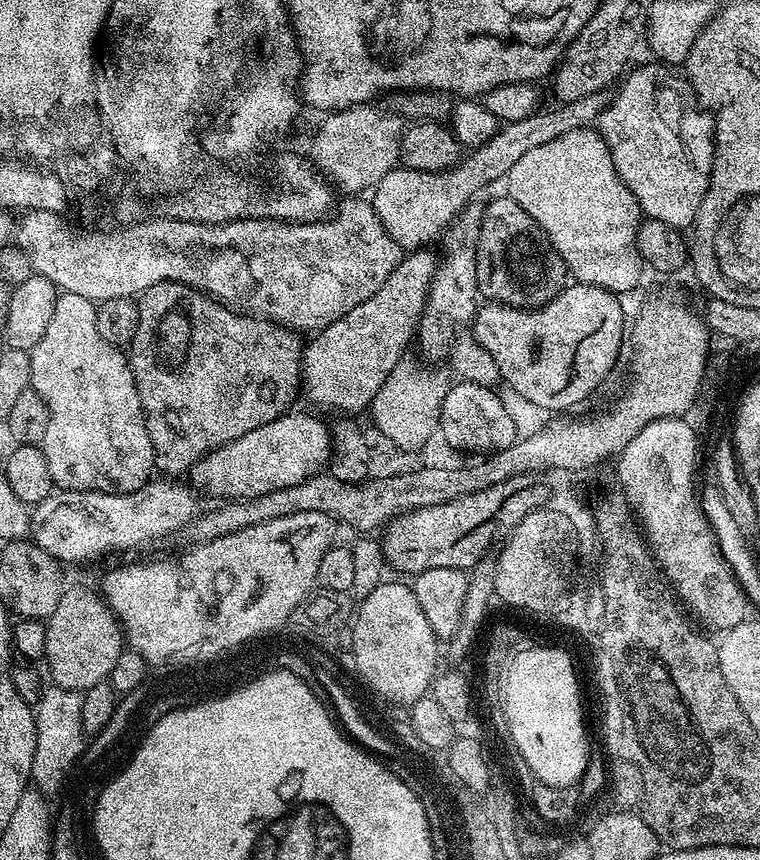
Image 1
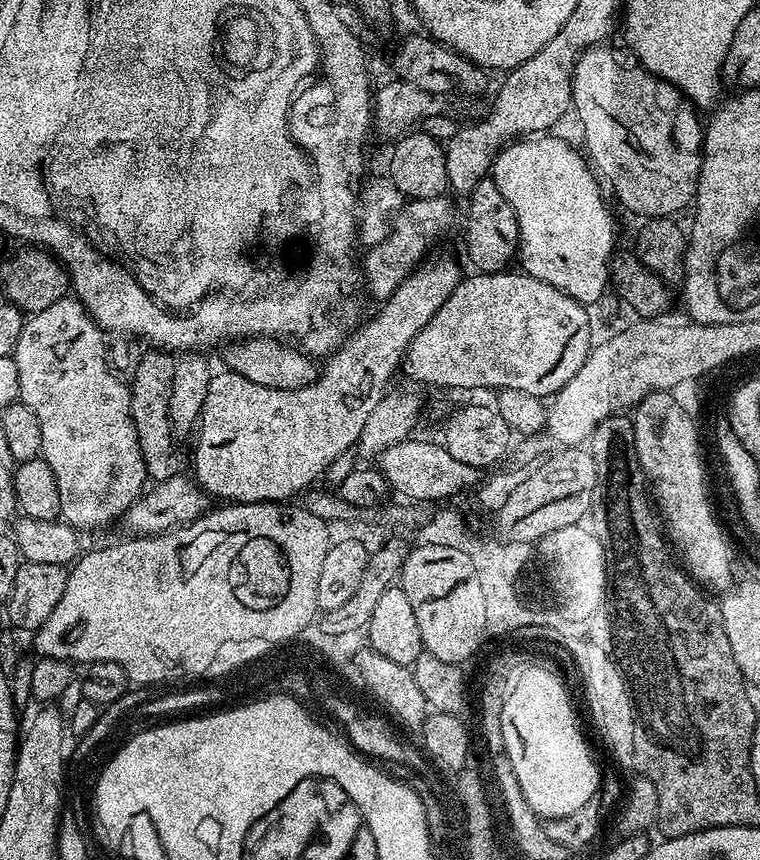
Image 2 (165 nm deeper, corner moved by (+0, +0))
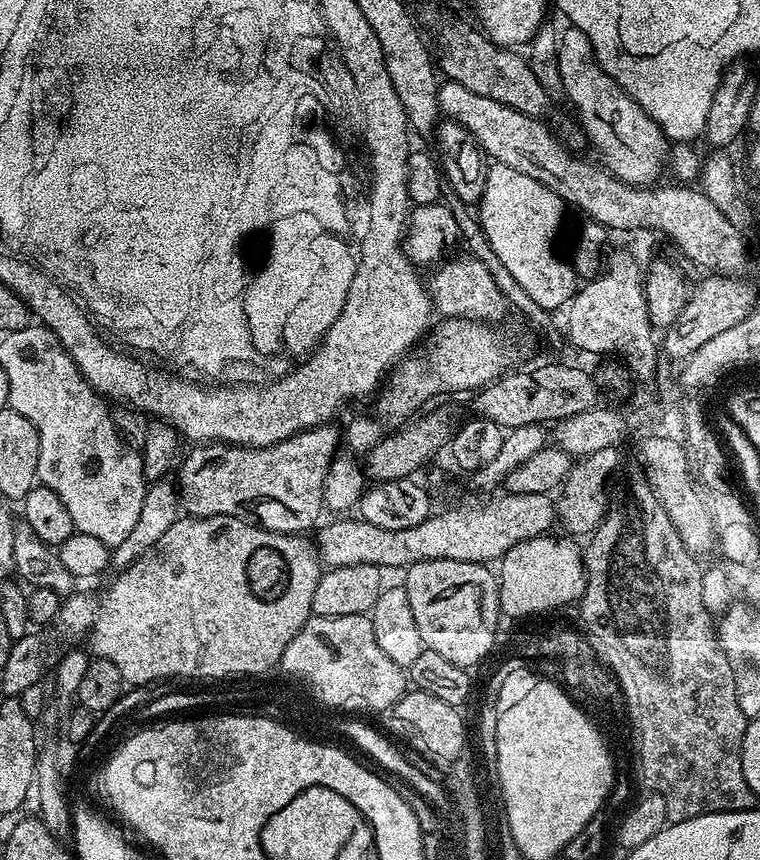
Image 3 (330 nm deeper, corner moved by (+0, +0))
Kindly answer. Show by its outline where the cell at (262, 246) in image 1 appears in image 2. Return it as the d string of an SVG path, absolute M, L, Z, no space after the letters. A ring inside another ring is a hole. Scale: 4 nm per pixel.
M447 195L434 198L422 198L421 200L408 200L400 213L396 215L396 221L392 224L392 233L383 240L367 249L363 254L364 268L362 264L362 280L368 283L368 288L377 296L377 301L383 302L398 290L398 286L407 276L412 275L416 265L425 259L428 247L439 236L444 236L452 228L452 219L456 216L456 208L448 201Z

